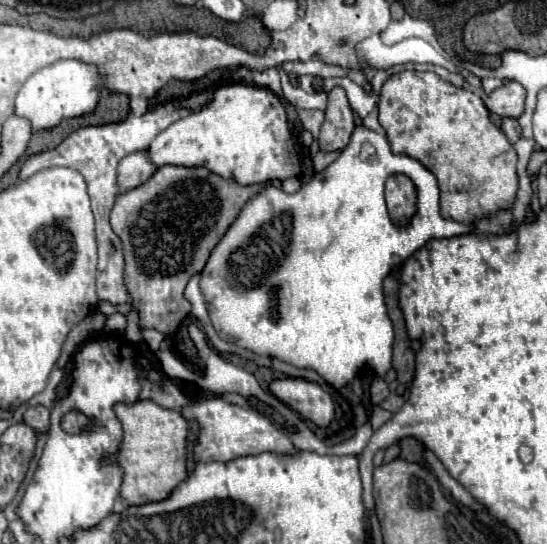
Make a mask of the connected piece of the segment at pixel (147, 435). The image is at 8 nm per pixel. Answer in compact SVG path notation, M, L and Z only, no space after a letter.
M136 400L132 404L116 404L116 418L122 424L124 436L120 452L104 460L118 462L124 478L120 496L128 504L144 504L168 498L168 494L186 478L186 434L188 422L178 410L164 410L152 400Z

